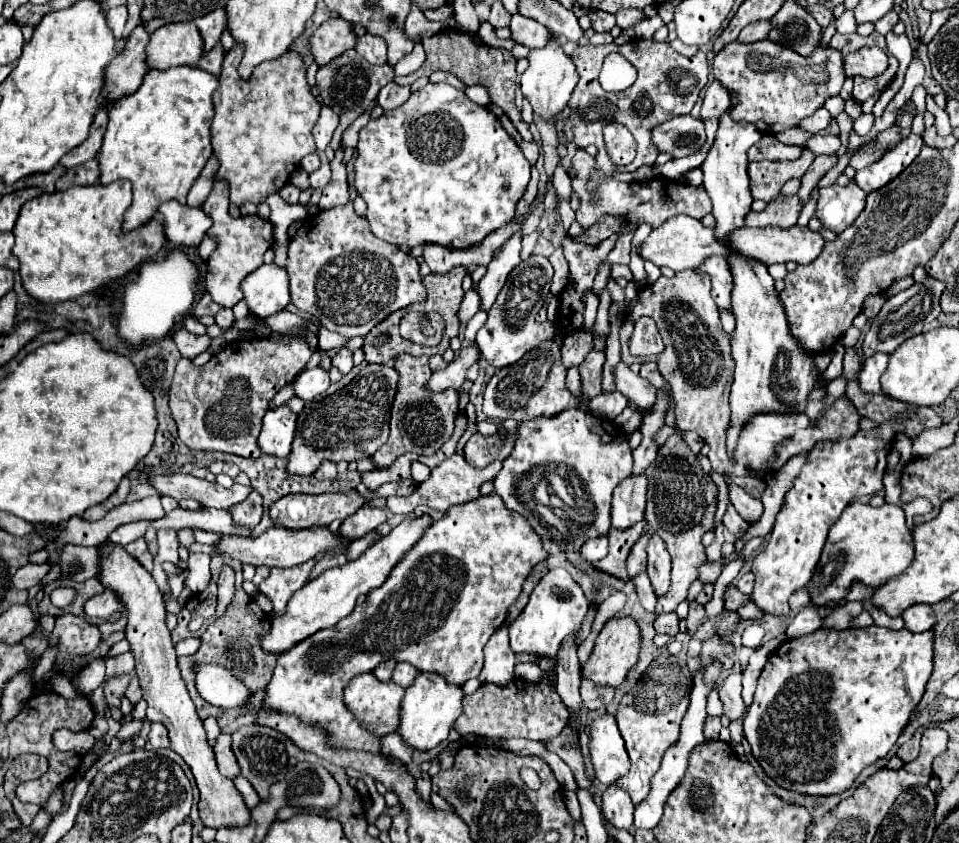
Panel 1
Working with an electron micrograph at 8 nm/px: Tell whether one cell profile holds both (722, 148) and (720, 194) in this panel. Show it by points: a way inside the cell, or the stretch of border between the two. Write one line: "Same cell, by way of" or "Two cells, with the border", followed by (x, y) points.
Same cell, by way of (723, 171)

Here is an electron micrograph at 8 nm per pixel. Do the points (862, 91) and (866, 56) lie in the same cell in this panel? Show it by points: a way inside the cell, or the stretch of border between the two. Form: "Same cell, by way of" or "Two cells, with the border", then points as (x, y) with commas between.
Two cells, with the border (854, 78), (856, 76), (873, 78), (877, 77), (877, 75), (881, 75), (881, 73), (884, 73), (888, 69), (888, 54)

